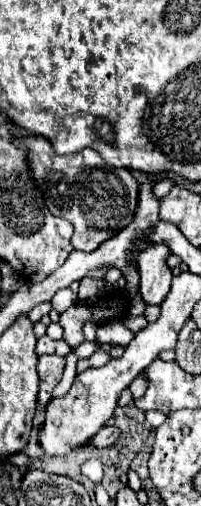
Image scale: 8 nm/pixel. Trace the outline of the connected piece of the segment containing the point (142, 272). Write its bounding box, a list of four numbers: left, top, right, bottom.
[137,243,171,305]

